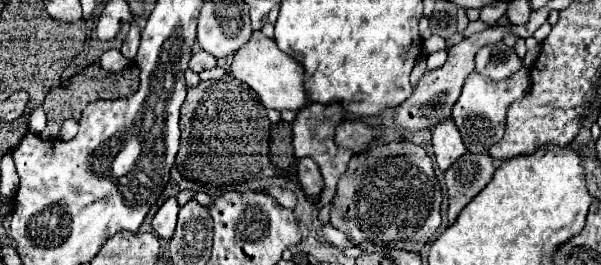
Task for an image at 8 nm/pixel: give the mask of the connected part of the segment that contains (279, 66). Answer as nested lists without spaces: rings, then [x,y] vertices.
[[[254,32],[248,44],[240,48],[234,56],[234,62],[230,66],[230,72],[244,84],[252,86],[252,90],[260,96],[262,104],[266,108],[274,108],[278,112],[282,110],[294,110],[312,104],[306,88],[304,88],[304,66],[296,62],[292,56],[284,54],[274,40],[266,38],[262,32]]]

